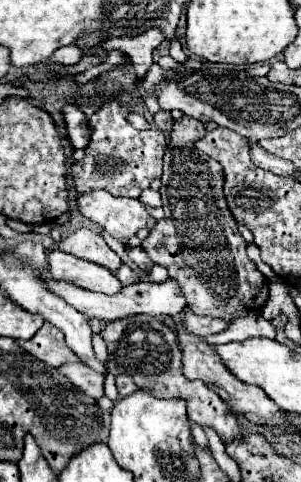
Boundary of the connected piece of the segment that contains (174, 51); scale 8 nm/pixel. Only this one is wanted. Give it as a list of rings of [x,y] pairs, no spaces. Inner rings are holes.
[[[174,33],[172,35],[172,41],[170,41],[170,57],[174,57],[178,63],[184,63],[188,57],[184,55],[184,51],[182,51],[182,45],[180,45],[180,41],[178,41],[178,33]]]

